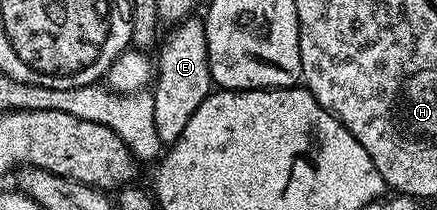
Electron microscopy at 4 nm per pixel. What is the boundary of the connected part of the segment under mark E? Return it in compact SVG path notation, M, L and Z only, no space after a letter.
M187 18L171 27L157 49L156 79L152 84L156 134L163 145L169 146L178 140L188 126L188 118L196 114L196 106L204 102L212 91L212 73L208 62L206 26L201 19Z

